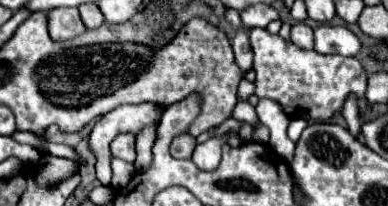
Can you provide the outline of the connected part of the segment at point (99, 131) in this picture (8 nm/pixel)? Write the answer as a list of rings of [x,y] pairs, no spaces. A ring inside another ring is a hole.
[[[140,103],[140,105],[120,105],[106,115],[102,115],[88,139],[88,147],[96,157],[96,177],[102,185],[111,186],[112,169],[109,146],[112,139],[120,133],[138,135],[144,127],[156,125],[166,107],[156,103]]]

